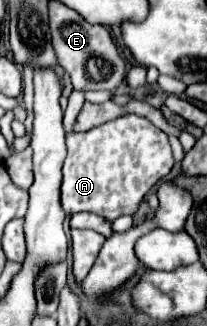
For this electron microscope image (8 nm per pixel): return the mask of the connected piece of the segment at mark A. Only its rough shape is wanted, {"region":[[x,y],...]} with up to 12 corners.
{"region":[[120,115],[66,133],[62,209],[132,215],[174,165],[168,135]]}

